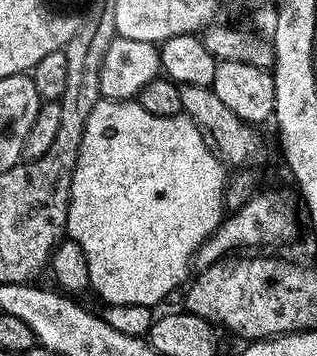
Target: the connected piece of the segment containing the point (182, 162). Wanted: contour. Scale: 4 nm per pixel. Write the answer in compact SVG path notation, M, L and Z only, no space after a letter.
M100 100L95 110L91 110L91 118L87 118L87 130L83 130L83 146L79 146L79 158L71 182L71 199L65 227L68 239L81 246L83 254L86 255L87 266L90 268L89 288L97 291L107 303L118 304L121 308L149 308L152 304L167 299L181 283L184 285L190 279L193 256L197 253L198 246L214 232L227 215L226 179L226 165L211 147L201 127L191 117L182 114L171 118L159 118L155 114L147 114L147 110L143 110L143 106L139 106L133 100Z

